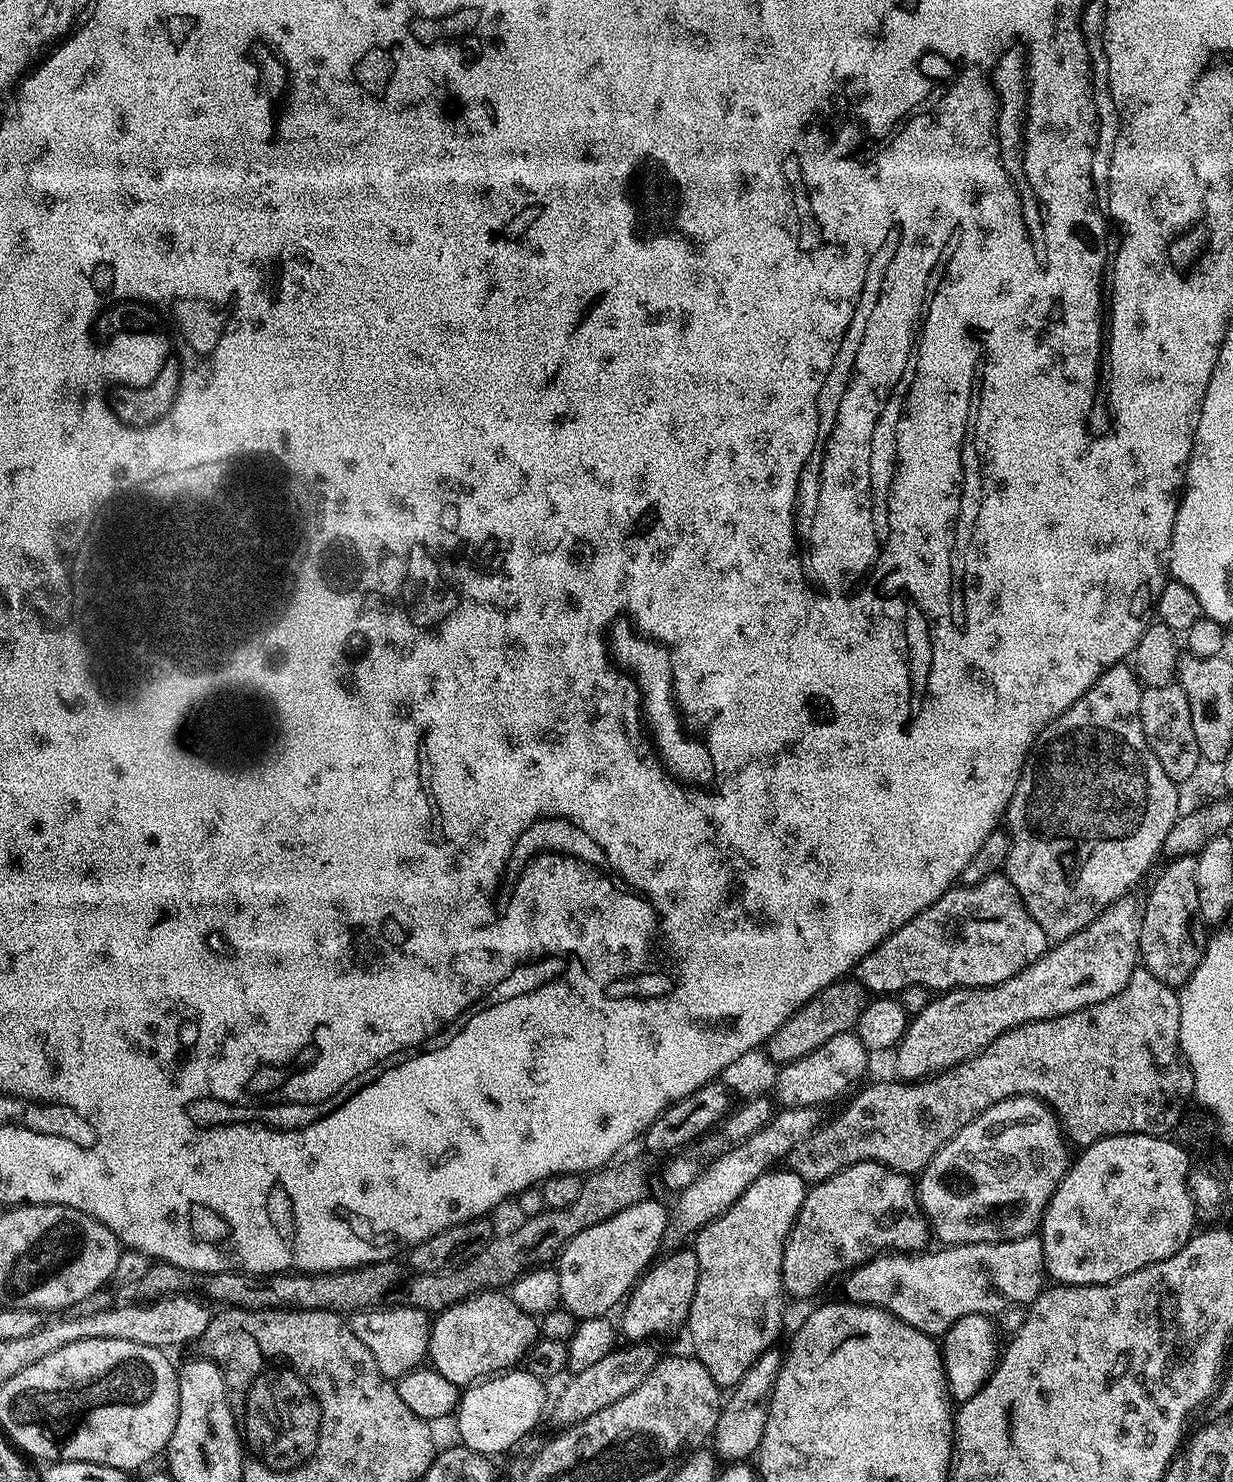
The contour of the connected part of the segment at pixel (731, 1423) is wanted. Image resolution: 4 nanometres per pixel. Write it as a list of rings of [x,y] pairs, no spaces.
[[[776,1346],[767,1348],[756,1359],[754,1366],[746,1370],[746,1374],[737,1382],[736,1387],[731,1389],[729,1396],[732,1397],[729,1400],[727,1397],[723,1401],[720,1417],[716,1423],[714,1444],[716,1440],[715,1447],[723,1459],[725,1456],[725,1461],[744,1462],[759,1453],[762,1434],[766,1430],[768,1402],[772,1398],[772,1388],[775,1387],[782,1369],[782,1353],[780,1354],[778,1349],[779,1347]]]

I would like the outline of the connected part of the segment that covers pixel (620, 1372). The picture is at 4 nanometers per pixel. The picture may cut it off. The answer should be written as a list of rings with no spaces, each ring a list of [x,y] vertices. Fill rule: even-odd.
[[[632,1342],[623,1348],[613,1348],[606,1358],[598,1358],[594,1366],[588,1366],[582,1372],[576,1372],[573,1380],[560,1392],[556,1400],[556,1420],[560,1426],[576,1424],[579,1420],[590,1418],[590,1414],[598,1414],[598,1410],[606,1410],[606,1406],[614,1406],[626,1394],[638,1390],[644,1379],[656,1369],[658,1355],[648,1342]]]

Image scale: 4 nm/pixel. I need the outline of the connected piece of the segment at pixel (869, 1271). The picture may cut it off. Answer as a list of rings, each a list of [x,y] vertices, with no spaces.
[[[1039,1235],[1024,1236],[1020,1240],[1003,1240],[997,1244],[944,1246],[939,1250],[941,1252],[924,1250],[919,1254],[881,1254],[872,1257],[871,1260],[866,1260],[851,1269],[843,1277],[844,1292],[848,1295],[845,1297],[854,1304],[868,1304],[872,1308],[886,1310],[902,1322],[914,1326],[914,1330],[924,1332],[933,1338],[940,1338],[951,1324],[958,1322],[958,1318],[991,1317],[992,1312],[1002,1311],[1007,1304],[1027,1306],[1045,1287],[1044,1251],[1040,1245]]]

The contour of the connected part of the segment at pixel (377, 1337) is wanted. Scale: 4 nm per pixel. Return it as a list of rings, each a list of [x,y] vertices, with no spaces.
[[[374,1308],[367,1312],[353,1312],[350,1323],[354,1334],[362,1341],[362,1346],[374,1354],[378,1370],[389,1380],[395,1382],[401,1376],[421,1367],[428,1355],[428,1343],[432,1333],[429,1313],[417,1308]]]

